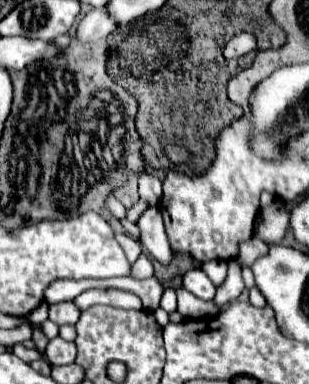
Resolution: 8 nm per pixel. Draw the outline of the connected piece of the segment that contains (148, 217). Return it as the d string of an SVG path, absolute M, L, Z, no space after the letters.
M148 207L136 221L138 229L140 229L140 243L144 245L144 249L158 259L160 263L168 265L172 259L172 249L170 243L166 239L166 231L164 231L164 223L162 223L162 215L160 209L156 207Z

